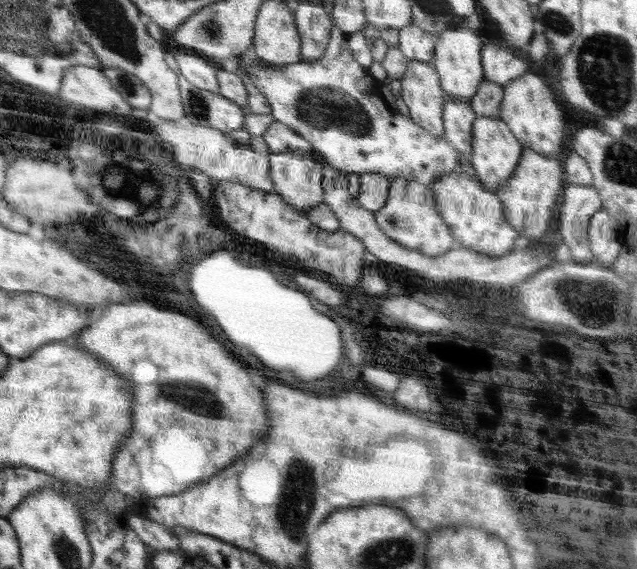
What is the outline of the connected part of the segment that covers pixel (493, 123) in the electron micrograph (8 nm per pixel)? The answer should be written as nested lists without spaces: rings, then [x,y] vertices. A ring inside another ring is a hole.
[[[475,116],[472,129],[472,153],[470,163],[477,178],[486,191],[496,194],[496,189],[512,177],[524,147],[514,137],[508,126],[501,119]]]

